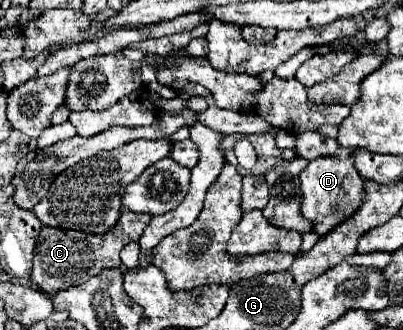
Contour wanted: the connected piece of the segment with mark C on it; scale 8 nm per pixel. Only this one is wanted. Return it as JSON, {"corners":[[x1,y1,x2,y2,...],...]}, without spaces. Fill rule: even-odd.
{"corners":[[125,211,119,223,107,235,89,235,81,231,63,231,57,227,43,227,39,233,39,241,35,245,33,255,33,271,31,279,41,287,45,293,57,293,61,289,69,289,73,285,81,285,89,281,93,275,101,273,103,269,121,267,119,251,131,243,139,241,143,229,149,225,151,217,147,213,133,213]]}

